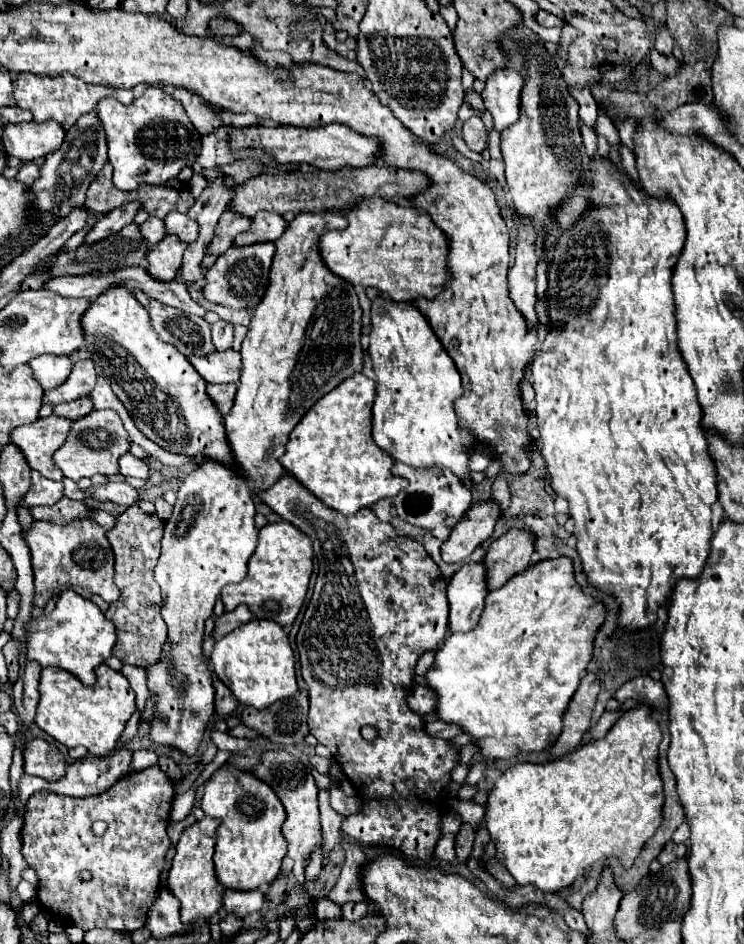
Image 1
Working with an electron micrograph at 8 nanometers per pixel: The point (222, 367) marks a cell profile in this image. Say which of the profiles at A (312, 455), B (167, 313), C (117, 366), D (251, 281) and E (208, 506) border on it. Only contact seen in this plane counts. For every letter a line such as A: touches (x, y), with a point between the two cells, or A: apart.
A: apart
B: touches (200, 355)
C: touches (196, 371)
D: apart
E: touches (241, 366)

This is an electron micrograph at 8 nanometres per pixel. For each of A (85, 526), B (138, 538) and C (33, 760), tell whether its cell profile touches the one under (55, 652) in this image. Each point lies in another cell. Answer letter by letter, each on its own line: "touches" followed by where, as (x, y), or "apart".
A: touches (61, 589)
B: touches (114, 631)
C: apart

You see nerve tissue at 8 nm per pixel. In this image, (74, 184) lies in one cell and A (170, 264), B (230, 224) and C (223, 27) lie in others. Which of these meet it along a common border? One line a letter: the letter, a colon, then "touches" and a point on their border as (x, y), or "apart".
A: apart
B: apart
C: apart

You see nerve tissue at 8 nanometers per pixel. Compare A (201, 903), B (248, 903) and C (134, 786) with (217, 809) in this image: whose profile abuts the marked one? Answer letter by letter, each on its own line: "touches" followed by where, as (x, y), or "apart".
A: touches (214, 850)
B: touches (244, 890)
C: apart

